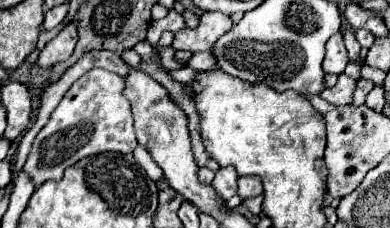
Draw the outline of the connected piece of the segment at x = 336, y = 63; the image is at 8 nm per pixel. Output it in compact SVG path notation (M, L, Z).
M342 33L332 35L332 39L328 39L326 43L326 57L322 63L324 73L334 73L340 75L344 71L344 67L348 65L348 55L346 55L346 47L342 41Z

